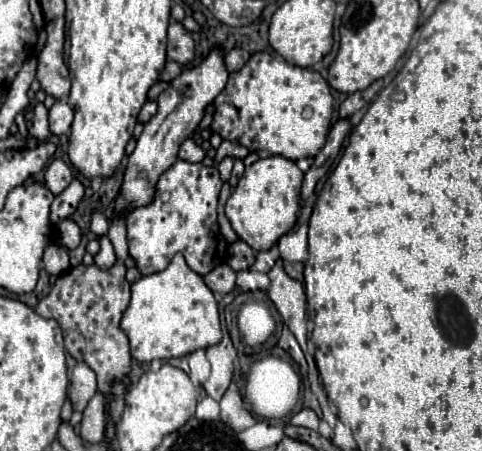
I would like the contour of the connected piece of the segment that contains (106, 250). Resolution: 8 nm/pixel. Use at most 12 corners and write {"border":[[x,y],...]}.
{"border":[[100,237],[100,251],[94,257],[100,269],[116,263],[114,247],[108,237]]}

